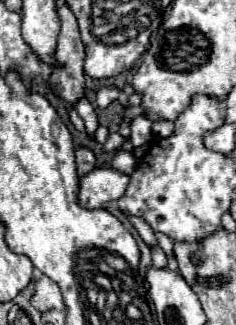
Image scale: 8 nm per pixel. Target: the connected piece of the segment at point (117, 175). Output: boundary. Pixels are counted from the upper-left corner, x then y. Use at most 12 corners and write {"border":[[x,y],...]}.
{"border":[[97,168],[81,178],[79,204],[105,208],[125,194],[127,174]]}

